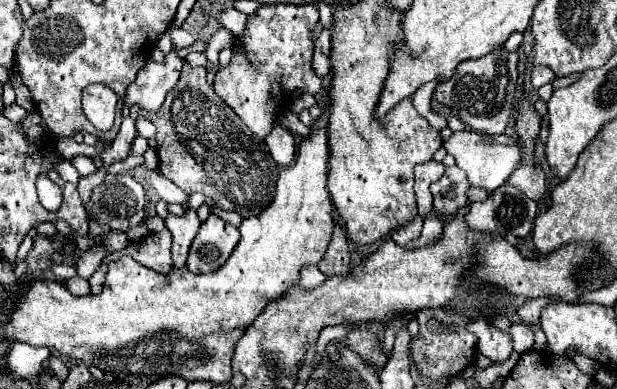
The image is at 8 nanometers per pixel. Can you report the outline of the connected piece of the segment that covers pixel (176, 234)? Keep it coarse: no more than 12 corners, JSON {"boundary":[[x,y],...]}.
{"boundary":[[195,209],[167,215],[173,233],[173,265],[183,269],[191,241],[201,225]]}

